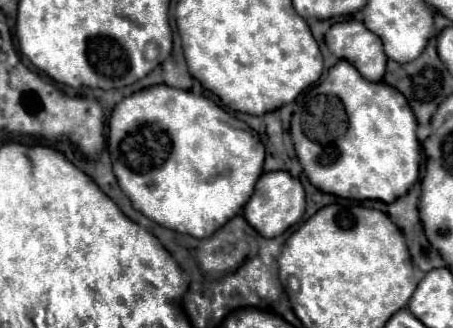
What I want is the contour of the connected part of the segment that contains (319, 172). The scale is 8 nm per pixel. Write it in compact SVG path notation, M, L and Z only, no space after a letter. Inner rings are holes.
M339 60L327 72L325 80L297 98L291 120L291 136L299 164L303 166L303 172L315 188L339 198L369 198L383 200L387 204L397 200L399 196L405 196L419 178L422 152L421 142L415 132L417 120L405 96L385 82L371 84L369 80L363 80L363 76L359 76L359 72L355 72L355 68L351 68L351 64L347 64L345 60Z

